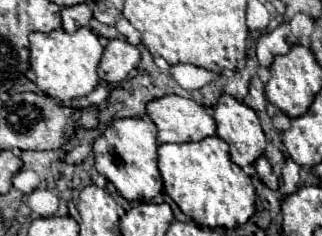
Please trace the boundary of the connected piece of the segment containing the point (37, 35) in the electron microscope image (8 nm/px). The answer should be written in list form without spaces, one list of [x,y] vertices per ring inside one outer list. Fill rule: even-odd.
[[[62,28],[52,32],[32,32],[30,34],[30,68],[36,72],[36,86],[62,102],[88,96],[100,82],[96,68],[102,58],[102,44],[90,28],[80,28],[74,34],[64,32]]]

